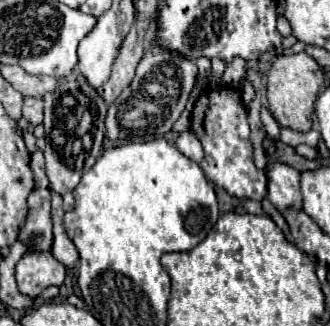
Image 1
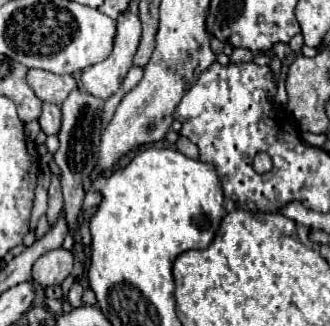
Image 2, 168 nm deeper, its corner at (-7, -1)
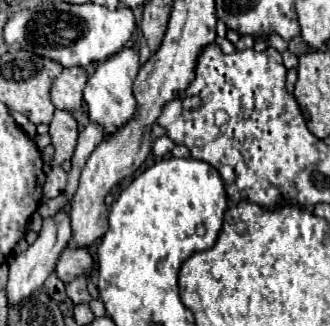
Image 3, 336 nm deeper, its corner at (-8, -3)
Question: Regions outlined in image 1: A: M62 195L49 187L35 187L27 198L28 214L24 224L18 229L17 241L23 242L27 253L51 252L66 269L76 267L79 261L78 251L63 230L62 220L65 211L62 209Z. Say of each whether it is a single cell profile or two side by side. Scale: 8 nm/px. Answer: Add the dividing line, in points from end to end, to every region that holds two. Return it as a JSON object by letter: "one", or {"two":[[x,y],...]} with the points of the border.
{"A":{"two":[[49,189],[53,232],[51,251]]}}

